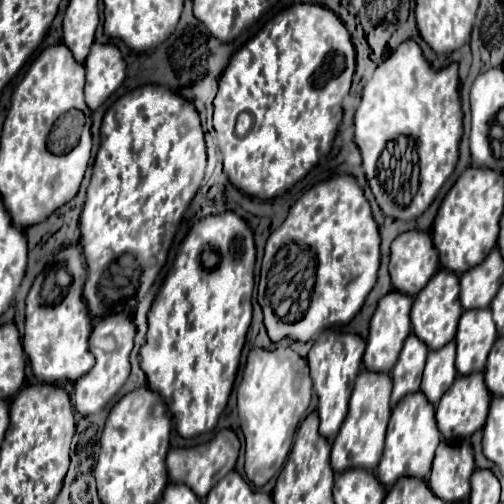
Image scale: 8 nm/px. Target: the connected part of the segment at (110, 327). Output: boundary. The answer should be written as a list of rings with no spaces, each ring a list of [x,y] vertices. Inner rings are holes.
[[[123,312],[119,316],[107,316],[107,320],[99,320],[95,324],[89,338],[89,350],[95,356],[95,366],[75,382],[75,408],[79,414],[87,416],[87,414],[103,410],[105,404],[125,384],[131,372],[129,356],[135,346],[135,336],[137,336],[137,324],[131,316]]]

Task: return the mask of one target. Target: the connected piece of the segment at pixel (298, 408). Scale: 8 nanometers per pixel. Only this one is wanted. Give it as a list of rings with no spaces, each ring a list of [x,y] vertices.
[[[283,342],[273,348],[251,348],[243,370],[243,380],[237,388],[239,424],[245,436],[245,474],[255,486],[263,486],[273,478],[291,446],[299,422],[311,400],[311,378],[307,362]]]

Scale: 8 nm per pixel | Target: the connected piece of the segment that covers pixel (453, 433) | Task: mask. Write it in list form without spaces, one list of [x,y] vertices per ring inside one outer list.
[[[471,372],[467,376],[457,376],[455,384],[441,396],[437,404],[437,426],[445,440],[455,442],[469,438],[475,430],[483,428],[487,412],[489,412],[491,394],[487,392],[487,386],[483,384],[483,372]]]

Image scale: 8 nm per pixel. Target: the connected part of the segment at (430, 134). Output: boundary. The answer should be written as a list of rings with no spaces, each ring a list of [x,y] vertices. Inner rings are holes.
[[[405,40],[393,50],[389,58],[385,58],[373,72],[371,80],[367,80],[361,96],[361,104],[355,112],[355,144],[363,156],[363,168],[367,174],[367,182],[373,190],[373,196],[383,210],[385,216],[411,220],[417,218],[437,196],[443,182],[455,170],[459,158],[459,140],[463,134],[463,112],[459,102],[459,76],[457,64],[449,64],[445,68],[431,68],[429,62],[423,58],[421,48],[415,40]],[[397,136],[411,136],[419,142],[419,192],[415,194],[413,188],[391,190],[389,194],[393,202],[409,204],[407,208],[399,208],[399,204],[391,204],[387,190],[381,192],[375,180],[375,162],[385,148],[385,142]],[[413,196],[413,200],[411,200]]]

